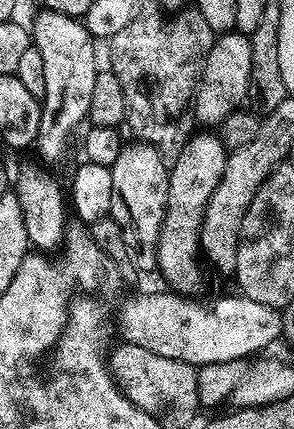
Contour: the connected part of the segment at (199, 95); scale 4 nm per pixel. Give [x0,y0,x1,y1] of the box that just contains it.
[195,30,252,126]

